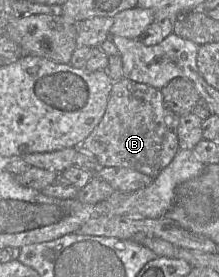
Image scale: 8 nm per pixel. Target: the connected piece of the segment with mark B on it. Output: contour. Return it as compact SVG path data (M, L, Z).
M124 77L113 82L102 120L79 148L94 155L102 168L131 168L156 178L180 150L180 118L165 105L160 89Z

